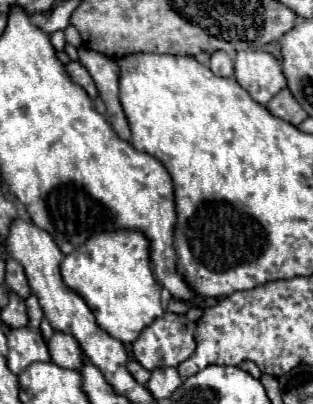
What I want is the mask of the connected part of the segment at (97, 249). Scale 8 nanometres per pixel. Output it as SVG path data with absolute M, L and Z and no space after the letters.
M140 232L94 234L84 246L62 260L60 273L66 286L84 298L98 326L124 344L132 344L146 326L164 314L160 306L160 286L152 276L148 258L148 240Z

